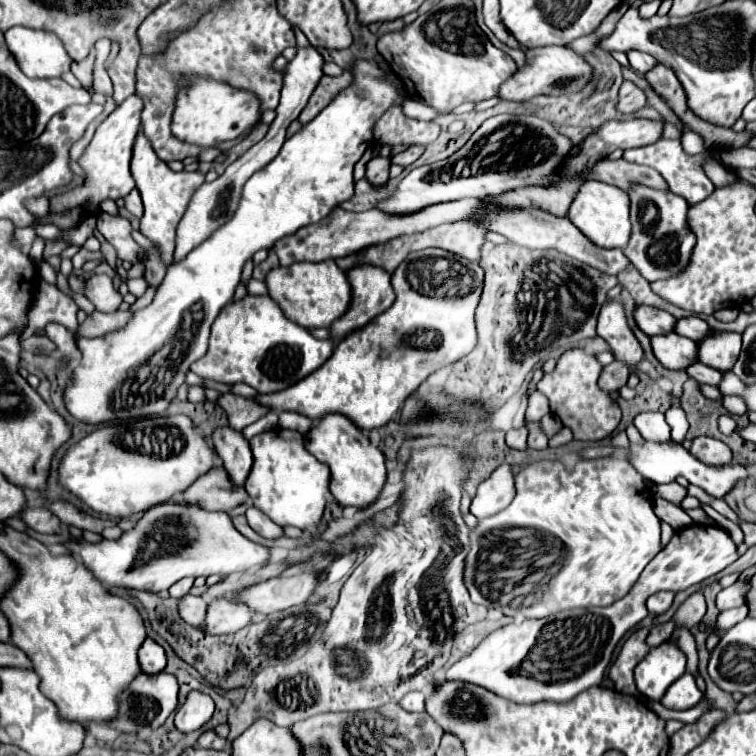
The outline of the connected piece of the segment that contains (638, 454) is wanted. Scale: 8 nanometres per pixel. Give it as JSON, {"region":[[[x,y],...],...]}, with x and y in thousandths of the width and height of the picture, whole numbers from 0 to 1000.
{"region":[[[851,583],[851,586],[835,586],[827,597],[827,607],[840,618],[843,626],[848,626],[856,636],[864,639],[888,639],[896,631],[906,631],[914,642],[927,644],[933,652],[938,652],[940,657],[959,657],[978,636],[991,631],[991,623],[985,615],[978,612],[964,612],[964,615],[930,615],[930,610],[925,610],[922,604],[914,604],[914,599],[893,583],[880,583],[880,586],[869,586],[869,583]]]}

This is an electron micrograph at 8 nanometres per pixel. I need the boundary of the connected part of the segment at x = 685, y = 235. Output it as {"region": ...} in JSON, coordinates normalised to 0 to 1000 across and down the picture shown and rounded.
{"region":[[[845,242],[832,245],[829,258],[835,263],[837,308],[824,335],[845,356],[845,361],[861,374],[898,361],[911,348],[911,337],[919,327],[919,311],[909,298],[911,269],[903,261],[885,255],[885,250],[874,253]]]}

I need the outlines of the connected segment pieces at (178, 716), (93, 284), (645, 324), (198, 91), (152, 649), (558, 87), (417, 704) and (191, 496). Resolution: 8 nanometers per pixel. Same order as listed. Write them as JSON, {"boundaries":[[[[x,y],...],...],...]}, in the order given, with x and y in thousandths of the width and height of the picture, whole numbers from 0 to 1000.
{"boundaries":[[[[255,914],[255,917],[250,917],[245,933],[234,938],[234,943],[231,943],[231,962],[239,970],[261,967],[279,951],[282,938],[284,938],[284,933],[282,933],[282,925],[276,919]]],[[[123,361],[112,372],[112,393],[134,414],[149,414],[163,401],[160,388],[149,377],[149,369],[144,364],[139,364],[139,361]]],[[[843,403],[843,409],[840,409],[837,417],[840,417],[843,430],[858,446],[877,443],[877,440],[890,440],[893,438],[893,425],[896,422],[888,414],[882,414],[882,411],[874,411],[874,409],[866,409],[866,406]]],[[[261,104],[261,110],[255,110],[250,118],[242,115],[237,120],[226,173],[231,181],[247,189],[279,194],[290,187],[321,179],[332,165],[337,165],[337,160],[343,160],[343,131],[335,123],[308,118],[279,104]]],[[[192,845],[192,851],[184,858],[184,880],[189,890],[213,890],[221,880],[221,866],[213,853],[208,853],[202,845]]],[[[708,62],[697,65],[697,83],[676,104],[663,112],[660,128],[668,134],[697,134],[710,126],[747,126],[769,120],[784,104],[784,89],[755,62]]],[[[546,914],[546,917],[538,917],[533,925],[530,925],[530,935],[536,938],[536,940],[544,940],[544,943],[554,943],[554,940],[560,940],[560,930],[562,930],[562,917],[557,917],[557,914]]],[[[292,615],[266,628],[253,644],[239,652],[239,663],[263,665],[276,676],[306,676],[316,665],[327,665],[329,655],[321,644],[311,644]]]]}

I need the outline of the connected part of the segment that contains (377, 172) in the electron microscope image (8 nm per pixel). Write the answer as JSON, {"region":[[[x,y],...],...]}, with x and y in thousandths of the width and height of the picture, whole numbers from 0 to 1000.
{"region":[[[493,208],[488,216],[485,216],[485,239],[493,242],[493,245],[509,245],[515,239],[515,218],[517,213],[512,208]]]}

